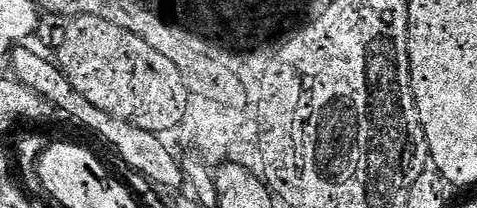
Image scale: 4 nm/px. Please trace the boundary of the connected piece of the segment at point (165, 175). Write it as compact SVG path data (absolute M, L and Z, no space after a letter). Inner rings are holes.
M52 64L45 67L45 70L30 82L31 90L38 92L43 98L49 98L56 105L57 111L68 118L73 118L80 126L85 126L88 130L93 130L100 138L105 138L114 149L120 153L120 158L132 170L137 170L144 178L156 182L157 187L166 189L176 189L183 191L184 170L181 159L175 158L166 152L165 146L158 140L158 136L152 135L150 130L143 130L126 120L118 120L118 116L110 116L110 112L102 112L102 108L94 108L82 92L78 92L70 84L70 80L61 71L59 65Z

